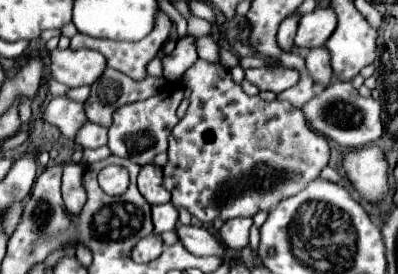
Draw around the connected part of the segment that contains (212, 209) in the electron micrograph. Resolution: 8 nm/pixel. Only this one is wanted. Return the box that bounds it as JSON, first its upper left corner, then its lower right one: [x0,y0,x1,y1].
[164,60,330,224]

